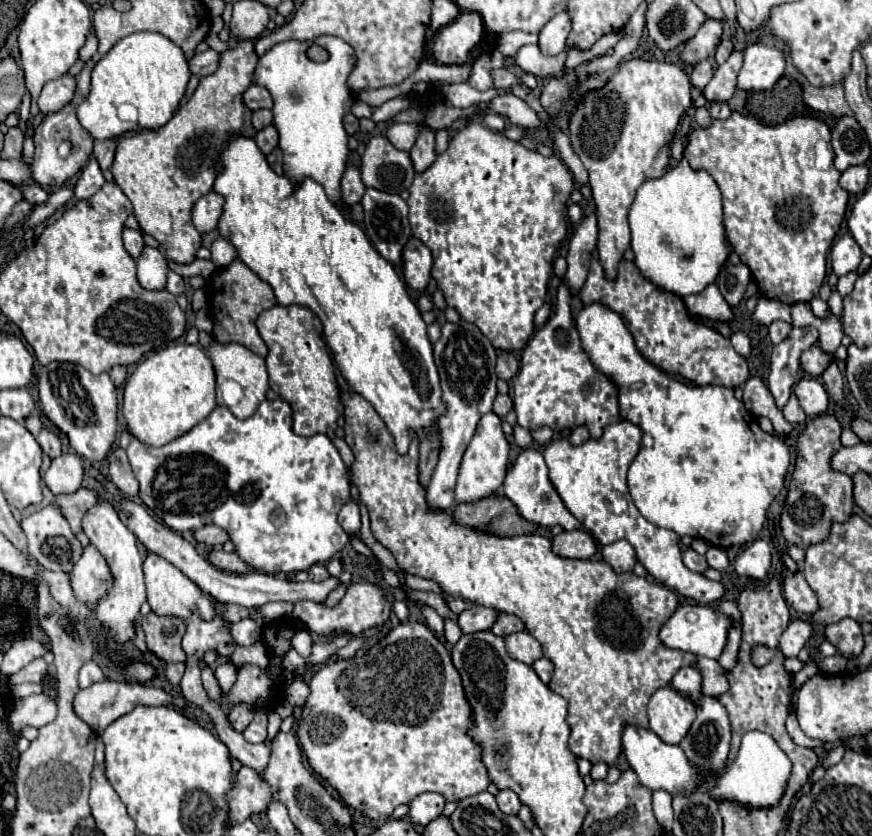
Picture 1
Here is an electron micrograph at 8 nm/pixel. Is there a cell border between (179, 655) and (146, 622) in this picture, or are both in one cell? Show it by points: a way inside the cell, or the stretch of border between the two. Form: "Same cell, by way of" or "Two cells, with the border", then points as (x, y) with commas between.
Same cell, by way of (172, 656)

